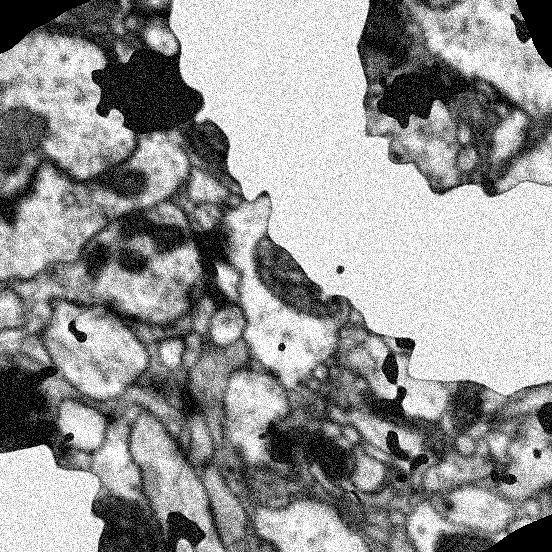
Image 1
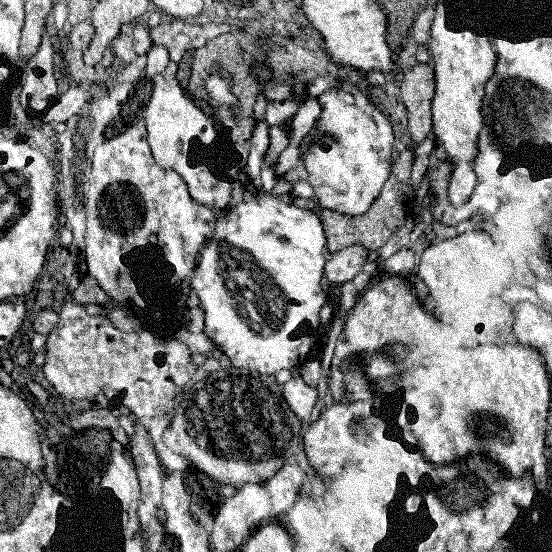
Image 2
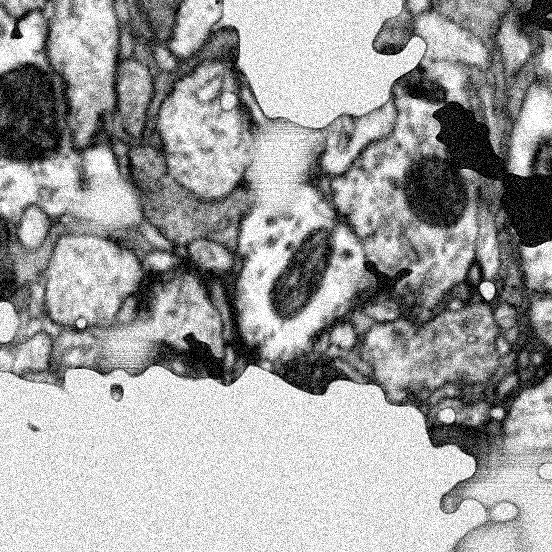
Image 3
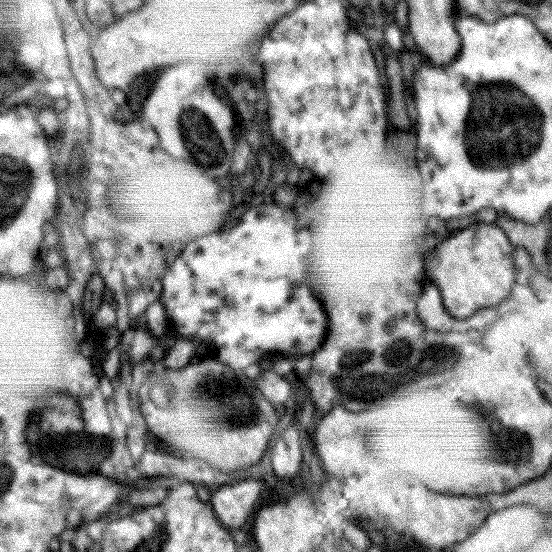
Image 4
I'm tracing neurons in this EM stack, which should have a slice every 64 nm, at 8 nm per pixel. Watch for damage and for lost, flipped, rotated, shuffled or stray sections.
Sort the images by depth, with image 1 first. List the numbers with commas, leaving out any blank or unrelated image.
1, 2, 3, 4

